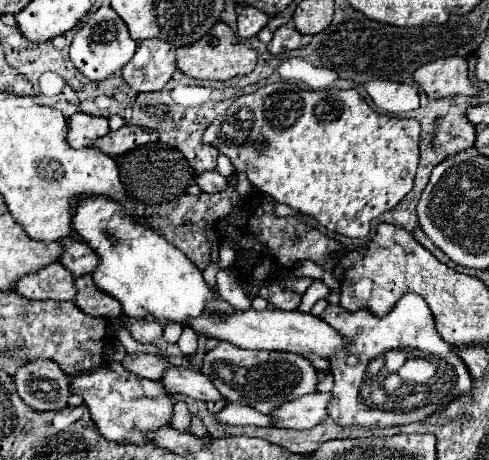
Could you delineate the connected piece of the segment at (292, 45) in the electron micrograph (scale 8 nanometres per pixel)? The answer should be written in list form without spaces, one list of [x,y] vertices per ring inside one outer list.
[[[283,25],[275,31],[271,43],[267,45],[267,51],[271,55],[279,55],[283,51],[293,51],[293,49],[299,49],[301,47],[301,39],[303,35],[293,27],[293,25]]]

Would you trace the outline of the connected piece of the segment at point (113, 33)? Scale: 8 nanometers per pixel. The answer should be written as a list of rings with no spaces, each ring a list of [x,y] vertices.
[[[101,5],[89,17],[85,27],[75,33],[73,43],[69,47],[69,55],[75,69],[79,69],[89,81],[101,81],[113,75],[115,71],[119,71],[123,65],[127,65],[135,55],[135,49],[137,49],[137,43],[131,39],[129,29],[121,21],[121,17],[109,5]]]

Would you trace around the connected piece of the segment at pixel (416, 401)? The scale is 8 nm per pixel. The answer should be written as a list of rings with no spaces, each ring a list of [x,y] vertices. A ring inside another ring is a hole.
[[[405,293],[405,295],[403,295],[403,297],[401,297],[401,301],[397,301],[397,303],[395,303],[395,307],[393,307],[393,309],[391,309],[391,311],[389,311],[389,313],[387,313],[387,315],[385,315],[385,317],[373,317],[373,315],[371,315],[371,313],[369,313],[369,311],[367,311],[367,309],[359,309],[359,311],[355,311],[355,313],[349,313],[349,311],[345,311],[345,309],[343,309],[343,307],[341,307],[341,305],[329,305],[329,307],[327,307],[327,309],[325,309],[325,311],[323,311],[323,313],[321,313],[321,317],[323,317],[323,321],[327,321],[327,323],[329,323],[329,325],[331,325],[331,327],[333,327],[333,329],[339,329],[339,333],[343,333],[343,337],[347,337],[347,341],[351,341],[351,345],[347,345],[347,349],[343,349],[343,353],[339,353],[339,357],[329,357],[329,363],[331,363],[331,367],[333,367],[333,369],[331,369],[331,375],[333,375],[333,379],[335,379],[335,387],[333,387],[333,391],[331,391],[331,395],[333,395],[333,397],[331,397],[331,405],[329,405],[329,409],[327,409],[327,413],[329,413],[329,415],[331,415],[331,419],[333,419],[333,421],[335,421],[335,423],[339,423],[339,425],[343,425],[343,427],[349,427],[349,425],[359,425],[359,427],[391,427],[391,425],[401,425],[401,423],[411,423],[411,421],[421,421],[421,419],[425,419],[425,417],[429,417],[429,415],[431,415],[431,413],[433,413],[433,411],[437,411],[437,409],[441,409],[441,407],[445,407],[445,405],[447,405],[447,403],[449,403],[449,401],[453,401],[453,399],[455,399],[455,397],[457,397],[457,395],[459,395],[459,393],[465,393],[465,391],[471,391],[471,387],[473,387],[473,379],[471,379],[471,375],[469,375],[469,371],[467,371],[467,367],[465,367],[465,365],[463,365],[463,361],[461,361],[461,359],[459,359],[459,357],[457,357],[457,353],[453,353],[453,349],[451,349],[451,345],[447,345],[447,343],[445,343],[445,341],[443,341],[443,339],[441,339],[441,337],[439,337],[439,333],[437,333],[437,329],[435,329],[435,319],[433,319],[433,315],[431,315],[431,311],[429,311],[429,307],[427,307],[427,303],[425,303],[425,301],[423,301],[423,299],[421,299],[421,297],[419,297],[419,295],[417,295],[417,293]],[[409,347],[411,347],[411,349],[415,349],[415,347],[419,347],[419,351],[421,351],[421,353],[423,353],[423,355],[431,355],[431,357],[433,357],[433,359],[437,359],[437,361],[439,361],[439,369],[437,369],[437,373],[435,373],[435,375],[433,375],[433,377],[431,377],[431,379],[429,379],[429,381],[427,381],[427,383],[411,383],[411,381],[403,381],[403,379],[401,379],[401,377],[399,377],[399,375],[395,375],[395,373],[389,373],[389,371],[387,371],[387,369],[385,369],[385,353],[387,353],[387,351],[389,351],[389,349],[409,349]]]

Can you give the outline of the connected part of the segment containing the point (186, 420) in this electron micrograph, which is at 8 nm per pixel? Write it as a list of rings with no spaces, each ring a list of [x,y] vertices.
[[[177,403],[175,405],[171,427],[177,429],[177,431],[181,431],[181,433],[187,433],[191,429],[191,417],[189,417],[189,411],[187,411],[185,403]]]

